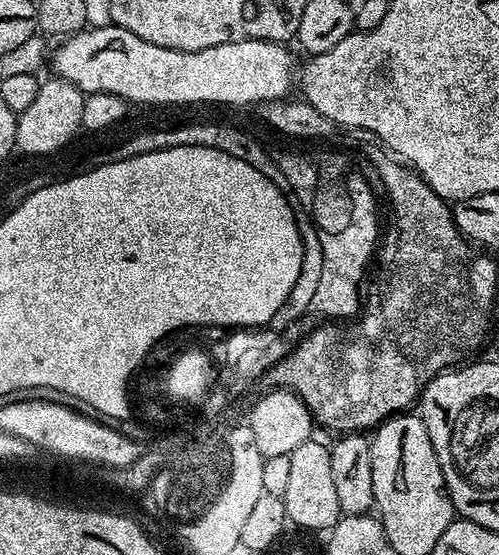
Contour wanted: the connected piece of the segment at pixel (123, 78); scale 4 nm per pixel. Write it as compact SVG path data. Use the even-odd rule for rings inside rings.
M108 24L98 28L87 27L73 37L61 42L58 50L53 50L53 72L68 83L72 83L83 93L107 93L122 97L134 105L194 105L197 101L215 101L219 107L243 107L263 101L280 101L287 95L290 84L296 81L294 57L285 44L277 41L229 41L216 47L204 47L200 51L176 51L168 47L156 47L124 31L124 27Z

